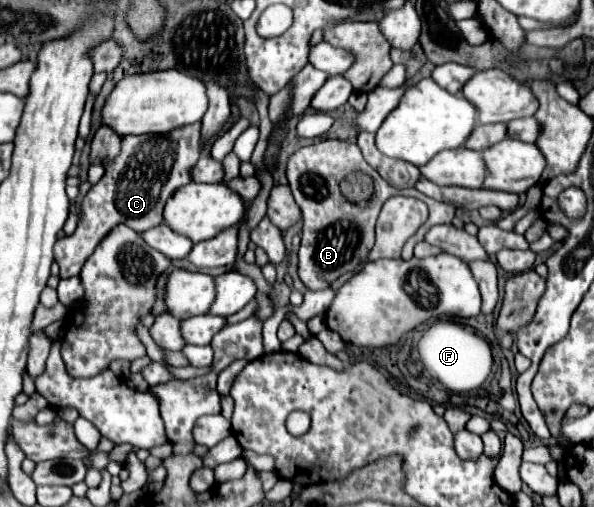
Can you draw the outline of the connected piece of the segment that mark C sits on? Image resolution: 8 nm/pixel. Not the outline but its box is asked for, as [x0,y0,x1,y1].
[55,121,201,279]

